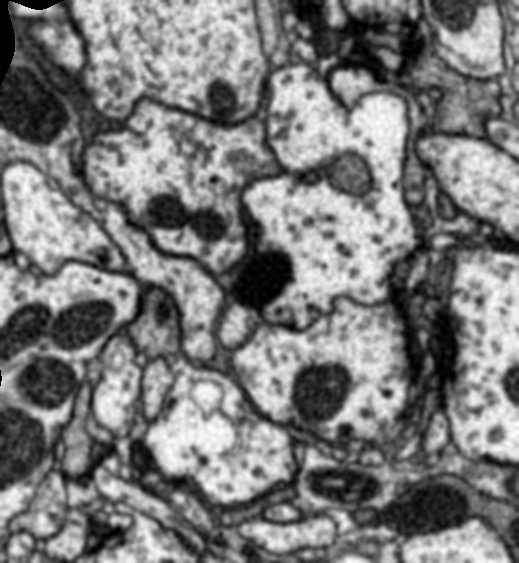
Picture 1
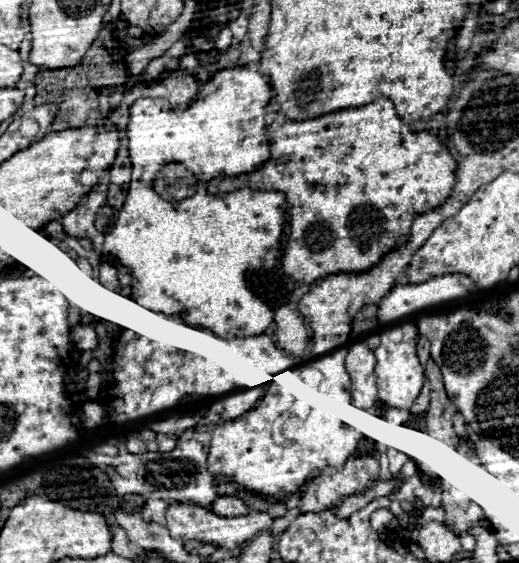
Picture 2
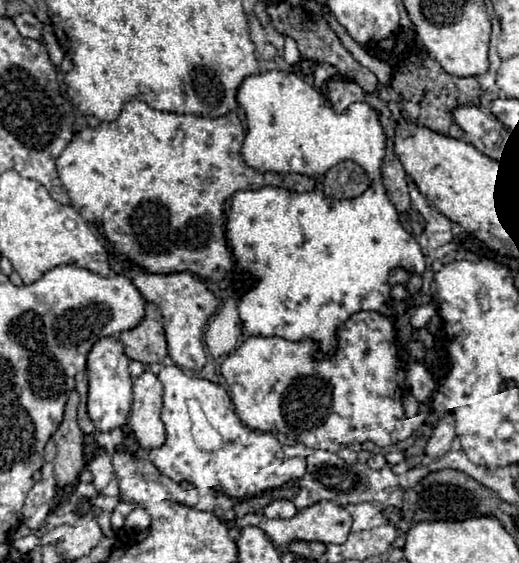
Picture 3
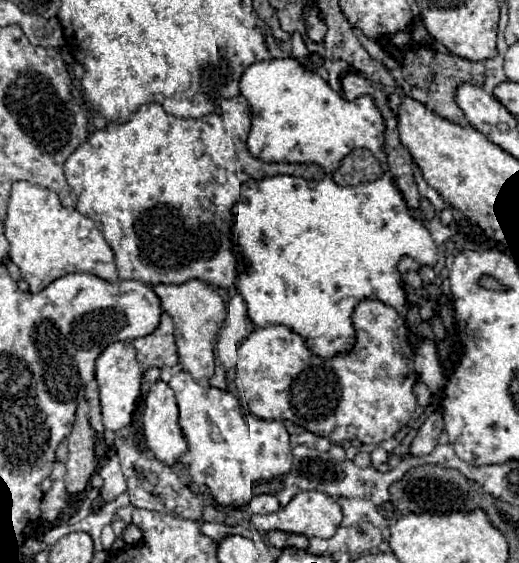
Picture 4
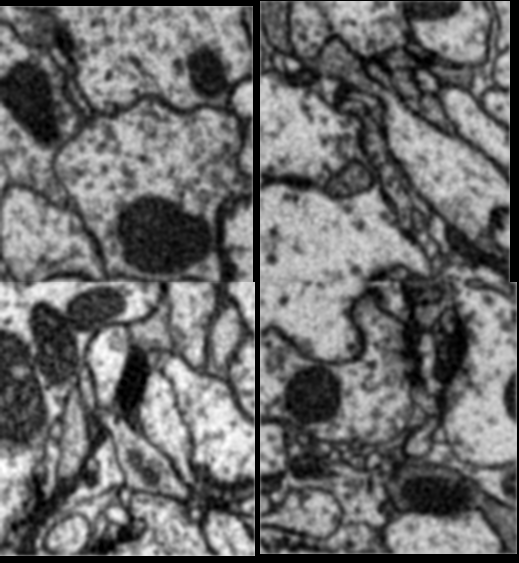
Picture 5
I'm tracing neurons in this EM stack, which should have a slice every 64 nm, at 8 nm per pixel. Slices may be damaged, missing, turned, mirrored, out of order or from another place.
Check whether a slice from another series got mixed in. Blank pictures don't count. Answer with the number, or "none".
none

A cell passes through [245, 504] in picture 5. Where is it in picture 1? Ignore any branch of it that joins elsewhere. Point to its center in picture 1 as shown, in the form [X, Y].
[285, 512]

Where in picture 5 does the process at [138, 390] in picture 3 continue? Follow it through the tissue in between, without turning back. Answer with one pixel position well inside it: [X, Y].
[162, 421]

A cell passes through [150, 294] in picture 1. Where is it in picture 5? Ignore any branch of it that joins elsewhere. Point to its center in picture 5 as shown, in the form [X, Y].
[150, 336]

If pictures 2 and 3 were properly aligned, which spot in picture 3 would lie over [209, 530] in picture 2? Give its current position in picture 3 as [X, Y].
[305, 532]

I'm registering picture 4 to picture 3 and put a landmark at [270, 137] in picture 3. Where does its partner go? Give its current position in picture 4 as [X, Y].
[279, 124]

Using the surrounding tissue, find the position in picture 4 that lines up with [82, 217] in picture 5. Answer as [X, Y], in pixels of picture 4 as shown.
[90, 221]

